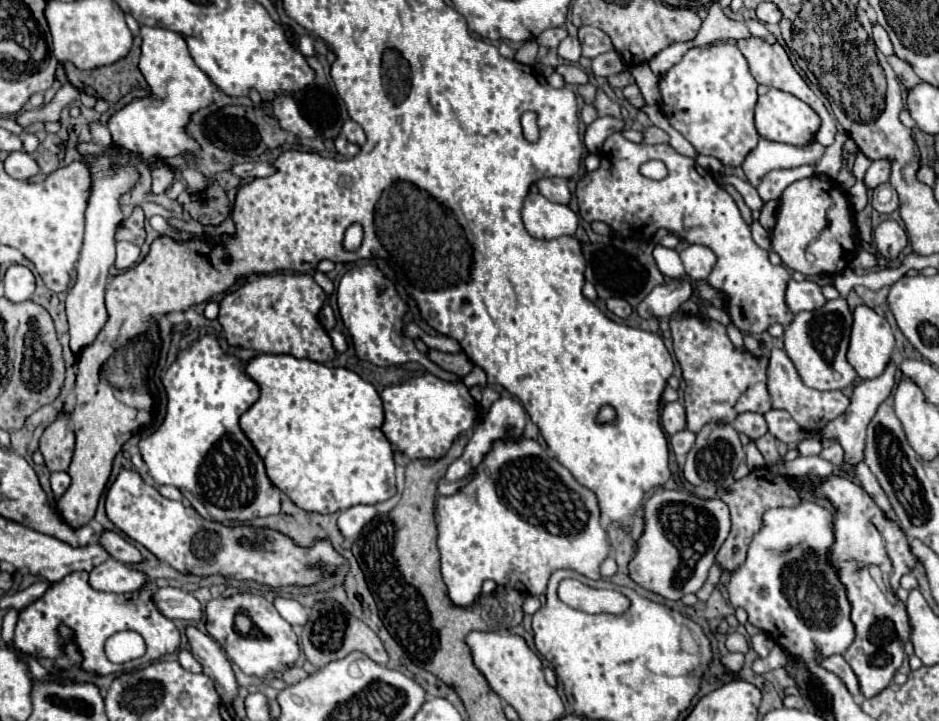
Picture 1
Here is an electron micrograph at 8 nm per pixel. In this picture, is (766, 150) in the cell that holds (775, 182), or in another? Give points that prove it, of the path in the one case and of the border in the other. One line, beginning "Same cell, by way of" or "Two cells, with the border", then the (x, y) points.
Two cells, with the border (756, 187), (759, 186), (759, 184), (763, 181), (764, 175), (770, 174), (773, 170), (790, 170), (793, 168), (798, 168), (803, 164), (816, 165)

